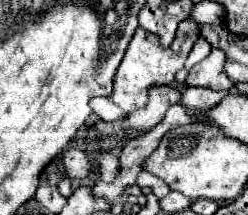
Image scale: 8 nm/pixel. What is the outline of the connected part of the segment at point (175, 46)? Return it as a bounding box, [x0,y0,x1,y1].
[113,19,199,113]

